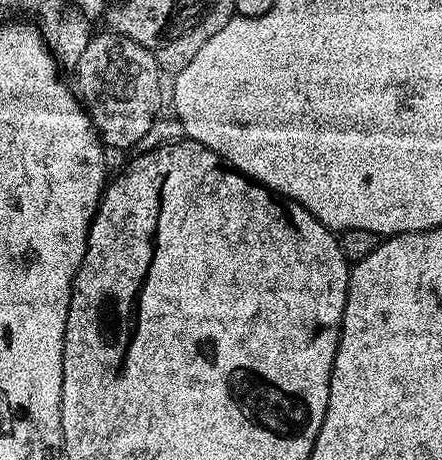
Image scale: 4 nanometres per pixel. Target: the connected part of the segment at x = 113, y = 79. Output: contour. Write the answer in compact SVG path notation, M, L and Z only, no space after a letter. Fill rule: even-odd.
M105 29L102 35L94 34L77 63L75 74L79 98L106 148L132 148L159 118L157 106L161 103L163 71L142 43L112 29Z

